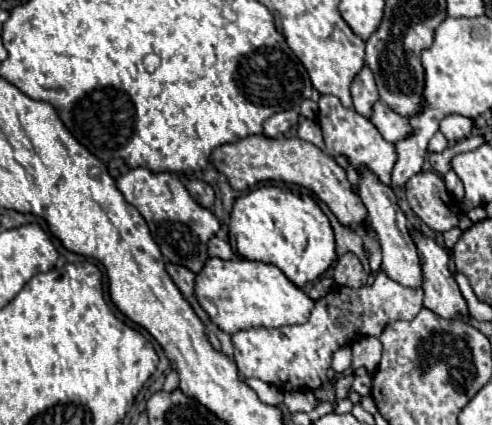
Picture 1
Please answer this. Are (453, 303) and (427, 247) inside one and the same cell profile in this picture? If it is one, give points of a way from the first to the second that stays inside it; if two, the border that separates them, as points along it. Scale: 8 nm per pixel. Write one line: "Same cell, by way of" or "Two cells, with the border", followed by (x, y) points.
Same cell, by way of (434, 272)

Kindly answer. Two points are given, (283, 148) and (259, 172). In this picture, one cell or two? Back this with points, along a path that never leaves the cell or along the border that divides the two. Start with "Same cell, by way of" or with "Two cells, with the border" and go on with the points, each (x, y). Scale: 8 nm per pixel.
Same cell, by way of (271, 172)

